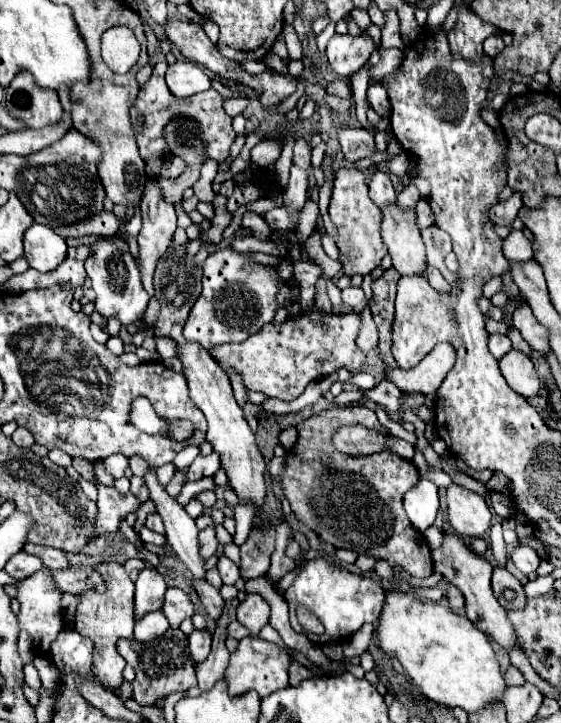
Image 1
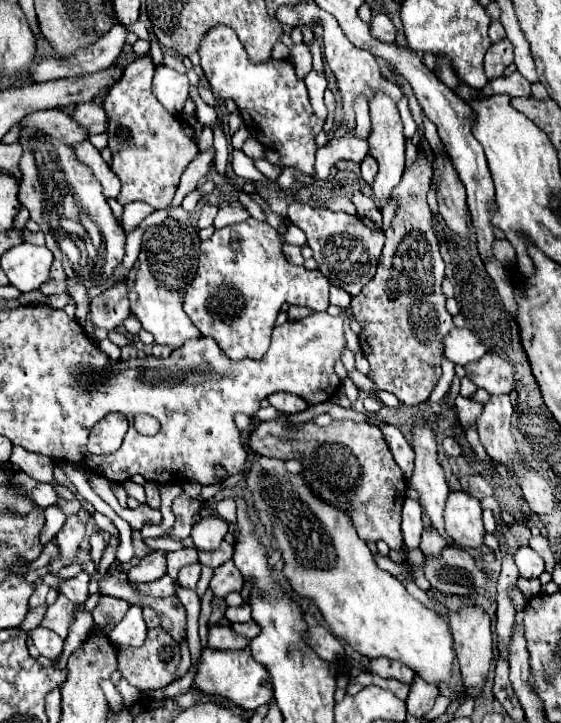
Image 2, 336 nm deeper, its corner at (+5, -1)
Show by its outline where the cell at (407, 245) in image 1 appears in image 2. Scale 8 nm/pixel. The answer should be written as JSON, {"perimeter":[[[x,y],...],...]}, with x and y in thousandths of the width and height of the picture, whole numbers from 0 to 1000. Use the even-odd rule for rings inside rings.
{"perimeter":[[[668,130],[661,136],[661,188],[658,188],[658,213],[676,227],[676,241],[665,252],[665,268],[672,277],[693,277],[701,268],[701,260],[715,252],[718,235],[722,235],[722,188],[718,188],[718,169],[711,163],[711,155],[693,133]]]}

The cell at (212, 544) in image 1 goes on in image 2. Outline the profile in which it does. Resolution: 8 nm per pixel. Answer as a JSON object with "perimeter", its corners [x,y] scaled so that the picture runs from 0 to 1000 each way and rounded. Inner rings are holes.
{"perimeter":[[[355,777],[337,780],[337,783],[326,783],[326,786],[319,788],[316,808],[319,808],[319,811],[330,811],[330,813],[348,813],[355,797],[358,797],[358,780],[355,780]]]}

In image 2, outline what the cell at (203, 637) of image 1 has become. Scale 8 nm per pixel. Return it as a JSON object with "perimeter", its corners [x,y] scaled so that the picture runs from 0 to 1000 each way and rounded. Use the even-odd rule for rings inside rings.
{"perimeter":[[[383,863],[383,866],[373,866],[373,885],[369,885],[369,893],[373,896],[383,896],[383,899],[405,899],[405,896],[437,896],[444,888],[440,882],[426,880],[422,874],[415,874],[415,869],[408,866],[394,866],[394,863]]]}

